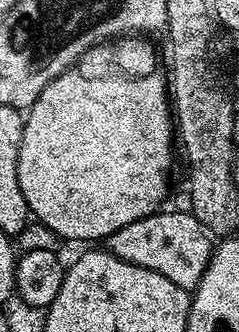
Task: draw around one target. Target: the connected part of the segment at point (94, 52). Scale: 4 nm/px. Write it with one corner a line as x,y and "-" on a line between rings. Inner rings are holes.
125,36
123,38
118,38
115,40
109,40
107,42
102,42
97,45
91,46
85,54
77,60
77,62
68,67
67,70
63,70
55,80
50,84
46,84
46,88
42,88
42,92
38,96
38,100
34,105
28,107
26,111
26,117
24,119
24,135
22,136
22,144
20,145
20,151
18,152
18,184
22,188
22,196
26,196
26,204
28,205
31,217
35,221
40,222
45,225
46,228
53,230
56,235
59,235
61,239
66,240
66,238
100,238
100,240
106,240
114,232
118,232
126,224
130,224
134,220
139,218
144,218
148,214
157,213
160,201
164,198
164,193
168,190
168,169
172,166
172,142
174,146
174,111
170,105
170,82
164,74
160,71
160,62
156,59
156,50
151,46
149,39
144,36

